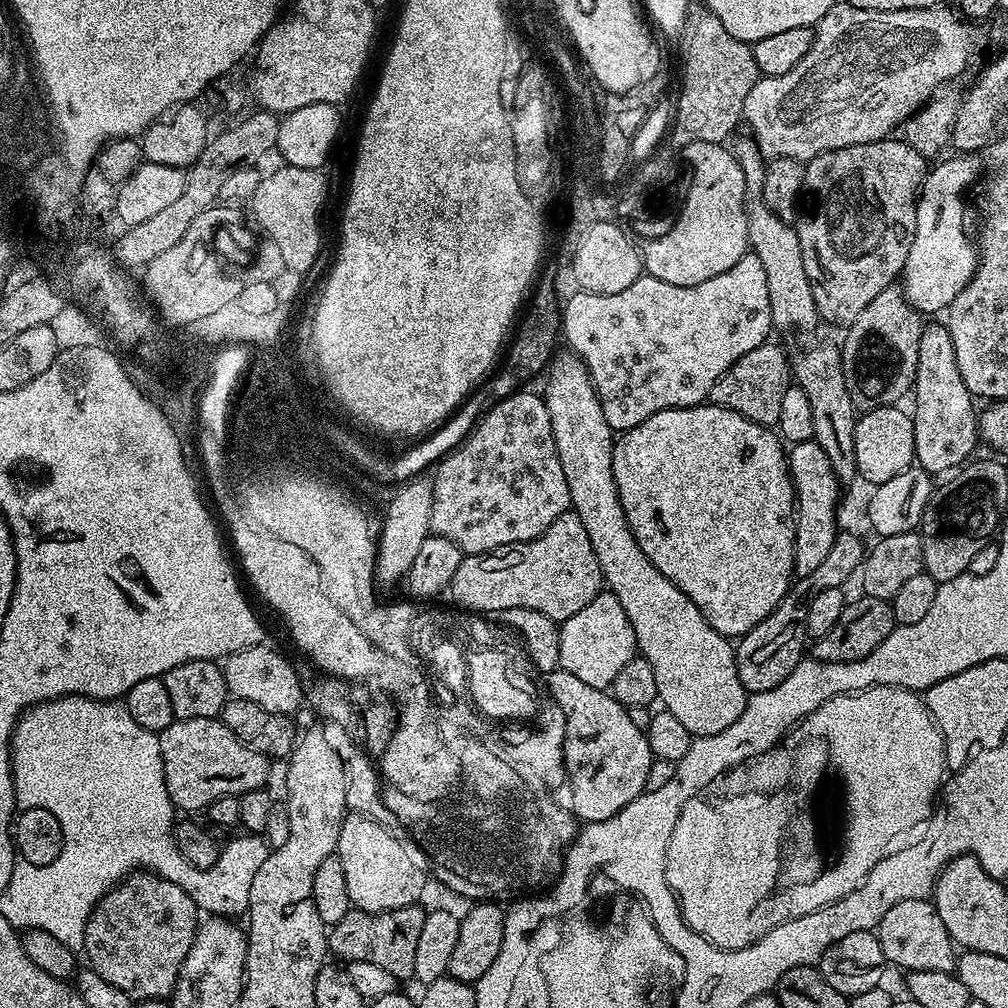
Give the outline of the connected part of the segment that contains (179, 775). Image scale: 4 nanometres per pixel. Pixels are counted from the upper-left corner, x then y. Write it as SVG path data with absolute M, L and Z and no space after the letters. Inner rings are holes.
M194 718L183 721L182 728L186 735L196 736L197 744L185 746L184 764L165 763L164 781L170 790L180 788L185 784L186 787L192 788L192 792L196 796L202 795L205 788L209 792L207 795L215 798L235 792L243 794L252 792L255 788L265 787L266 777L269 775L269 757L260 755L237 739L233 739L232 744L228 744L230 733L223 723ZM235 772L237 772L236 784L234 781L228 780L228 776L234 775Z

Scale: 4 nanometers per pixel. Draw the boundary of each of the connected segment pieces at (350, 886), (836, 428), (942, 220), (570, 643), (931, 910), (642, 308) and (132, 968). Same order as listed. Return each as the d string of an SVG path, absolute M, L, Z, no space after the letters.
M345 815L335 855L339 856L346 874L346 890L350 890L353 909L382 913L410 907L419 901L426 872L416 865L400 838L397 833L382 830L382 826L370 818Z
M814 344L808 347L797 357L793 357L792 374L795 383L806 391L810 400L815 432L813 440L825 450L841 485L848 486L858 476L857 459L854 458L854 430L858 412L854 410L856 400L848 386L841 349L832 344Z
M952 154L952 157L950 157L949 160L944 160L944 161L943 160L944 159L941 159L939 162L936 162L936 163L941 162L941 164L936 164L936 165L933 166L933 168L932 168L932 165L931 165L931 167L929 167L927 169L927 171L925 171L924 181L922 181L920 183L920 194L916 198L916 225L914 226L914 242L910 242L910 254L906 254L906 266L904 267L904 270L903 270L903 273L902 273L902 287L903 287L903 290L904 290L904 297L906 299L908 299L908 301L911 302L913 306L915 306L917 312L919 312L921 314L927 314L927 312L943 313L946 309L948 309L948 307L950 305L952 305L952 303L954 302L954 298L958 298L958 294L960 294L962 292L962 290L966 286L966 282L970 282L970 278L976 272L976 265L978 263L978 248L977 248L977 245L974 243L973 237L972 237L972 240L971 240L970 237L968 237L968 204L967 204L966 201L964 201L964 191L966 191L967 188L970 187L972 183L974 183L973 185L975 185L977 183L977 180L976 180L976 164L975 164L974 161L972 161L972 160L975 160L975 159L973 159L973 157L971 155L968 155L968 154Z
M602 590L587 606L582 606L578 614L570 614L559 625L560 629L560 663L565 672L574 674L574 678L586 682L586 686L594 686L605 690L611 689L614 678L618 678L622 666L637 655L634 626L630 626L630 618L626 618L626 610L622 610L622 602L613 592Z
M931 899L898 902L882 914L878 925L882 954L889 965L897 964L905 973L914 971L942 971L955 973L957 945L953 943L945 923L939 918Z
M751 250L730 270L698 286L670 286L641 274L618 294L573 293L562 304L562 336L588 367L602 414L616 434L667 408L705 403L719 376L742 354L769 343L774 332L766 270Z
M137 870L124 877L115 888L102 897L94 906L84 931L83 955L88 955L87 967L93 968L110 986L118 986L134 1002L142 1000L162 1000L171 997L178 982L179 970L191 944L195 940L198 927L196 904L182 890L155 872Z

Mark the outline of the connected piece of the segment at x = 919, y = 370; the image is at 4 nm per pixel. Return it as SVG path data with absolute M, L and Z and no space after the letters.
M925 323L922 336L918 338L918 360L916 362L916 378L914 381L914 396L916 392L916 409L911 409L910 415L914 422L915 463L929 474L936 472L951 473L959 469L973 455L978 445L978 408L975 408L972 391L962 382L962 374L958 374L958 358L954 358L954 342L950 338L947 323Z

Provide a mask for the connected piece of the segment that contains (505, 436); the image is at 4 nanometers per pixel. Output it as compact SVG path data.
M521 390L510 394L505 400L498 401L495 406L489 408L483 416L479 417L475 427L468 433L459 447L448 452L443 459L435 465L436 476L432 481L432 517L430 529L435 535L442 538L450 538L460 547L460 551L469 556L480 556L483 552L493 552L498 546L507 544L525 544L534 538L538 538L548 527L554 518L558 518L563 512L569 511L572 499L570 490L566 486L566 477L562 474L562 462L558 462L558 450L554 446L554 430L550 430L550 410L546 410L543 395L536 395L527 390Z

